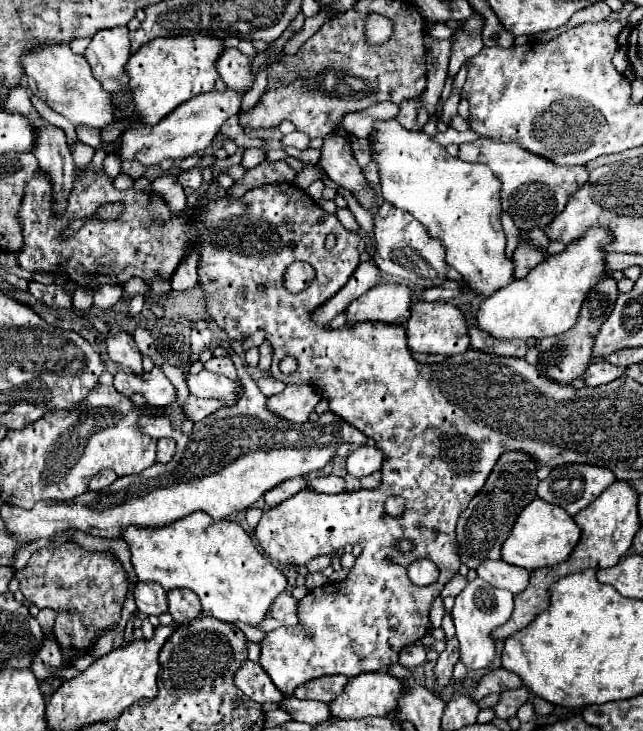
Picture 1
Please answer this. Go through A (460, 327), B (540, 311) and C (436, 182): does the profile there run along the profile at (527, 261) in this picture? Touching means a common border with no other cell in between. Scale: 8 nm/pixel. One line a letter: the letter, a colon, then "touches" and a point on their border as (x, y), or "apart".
A: apart
B: touches (530, 270)
C: touches (514, 267)

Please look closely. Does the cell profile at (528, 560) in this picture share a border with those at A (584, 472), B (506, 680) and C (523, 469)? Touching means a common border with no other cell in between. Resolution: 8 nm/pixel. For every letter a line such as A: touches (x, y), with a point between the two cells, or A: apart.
A: touches (556, 505)
B: apart
C: touches (513, 525)

